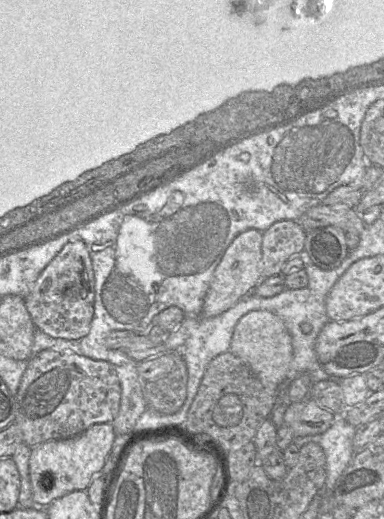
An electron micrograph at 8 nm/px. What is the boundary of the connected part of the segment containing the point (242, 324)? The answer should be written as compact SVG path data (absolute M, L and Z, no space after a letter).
M252 310L237 322L230 351L241 358L268 387L283 386L293 355L291 336L282 319L267 310Z

